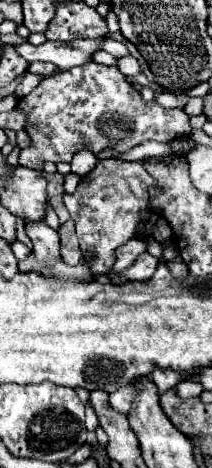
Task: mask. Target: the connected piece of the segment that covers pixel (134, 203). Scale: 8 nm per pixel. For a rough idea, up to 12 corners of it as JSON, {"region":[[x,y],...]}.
{"region":[[99,160],[65,206],[91,274],[137,232],[155,180]]}

